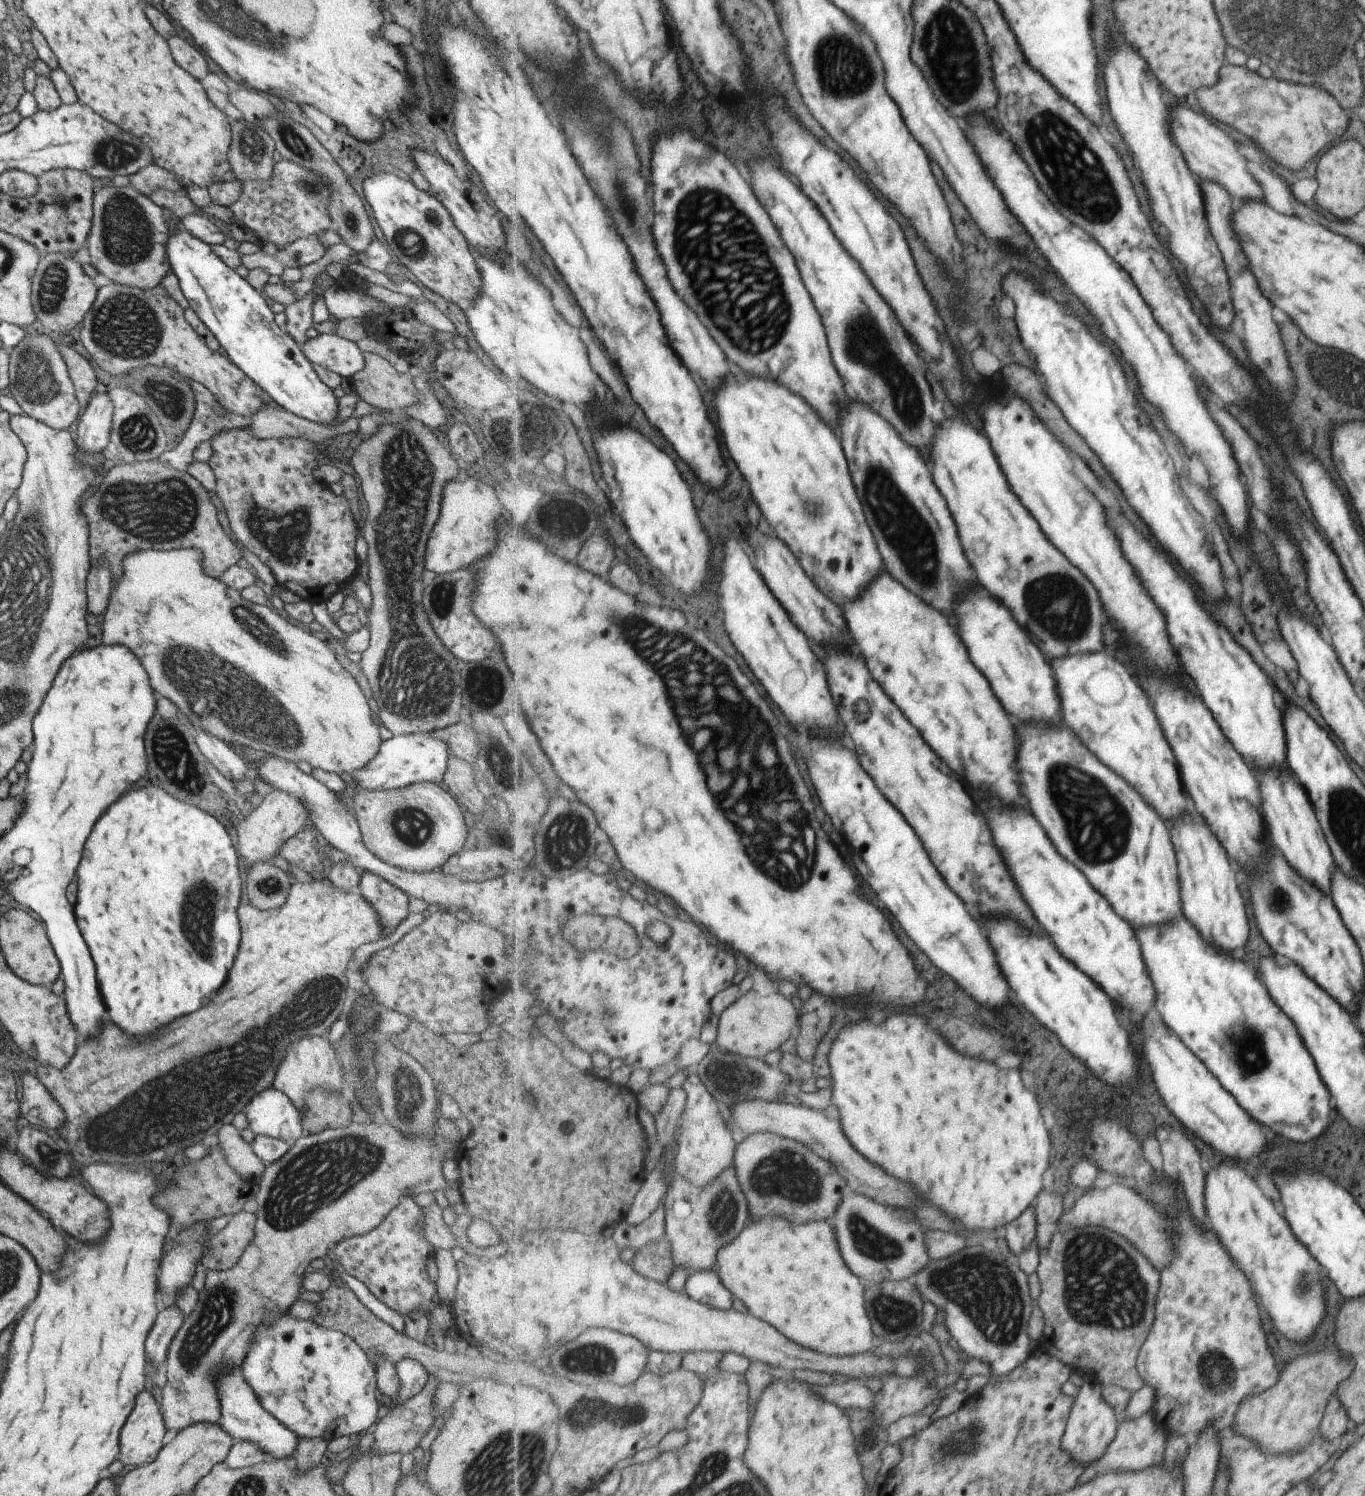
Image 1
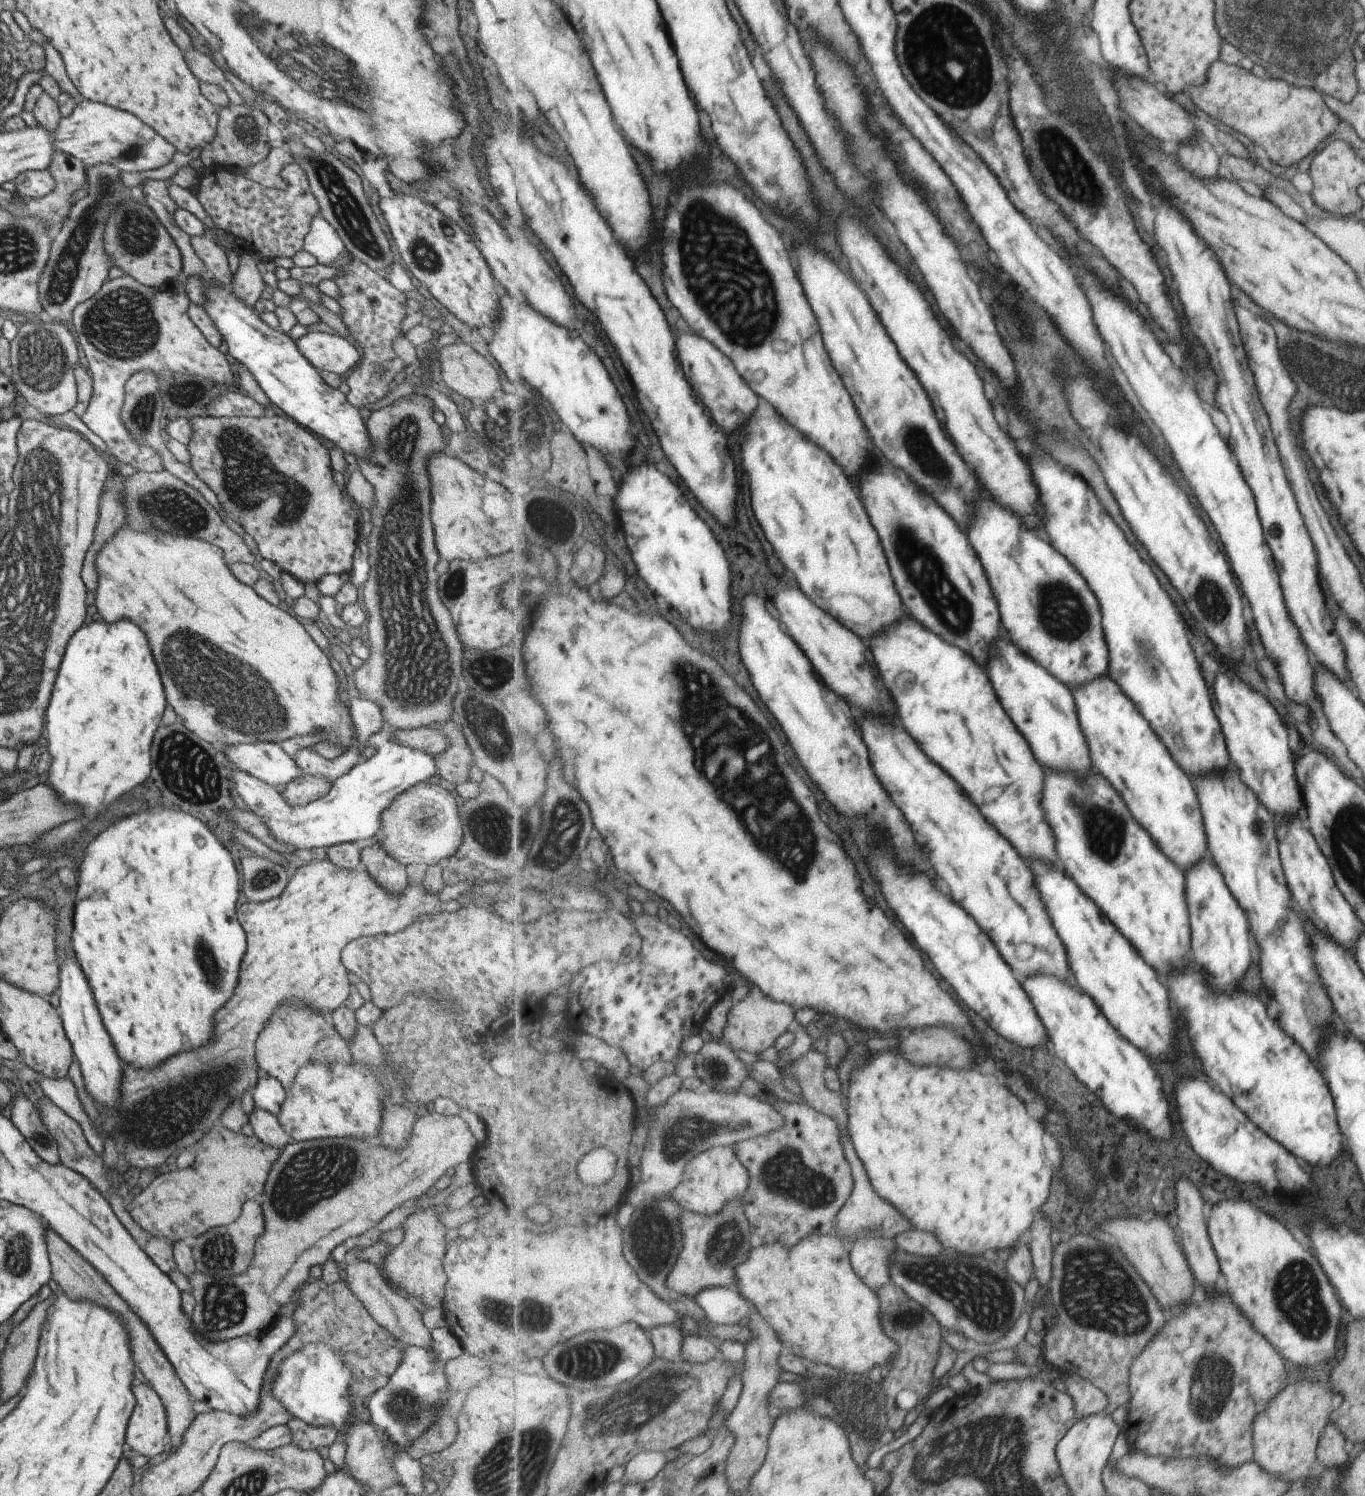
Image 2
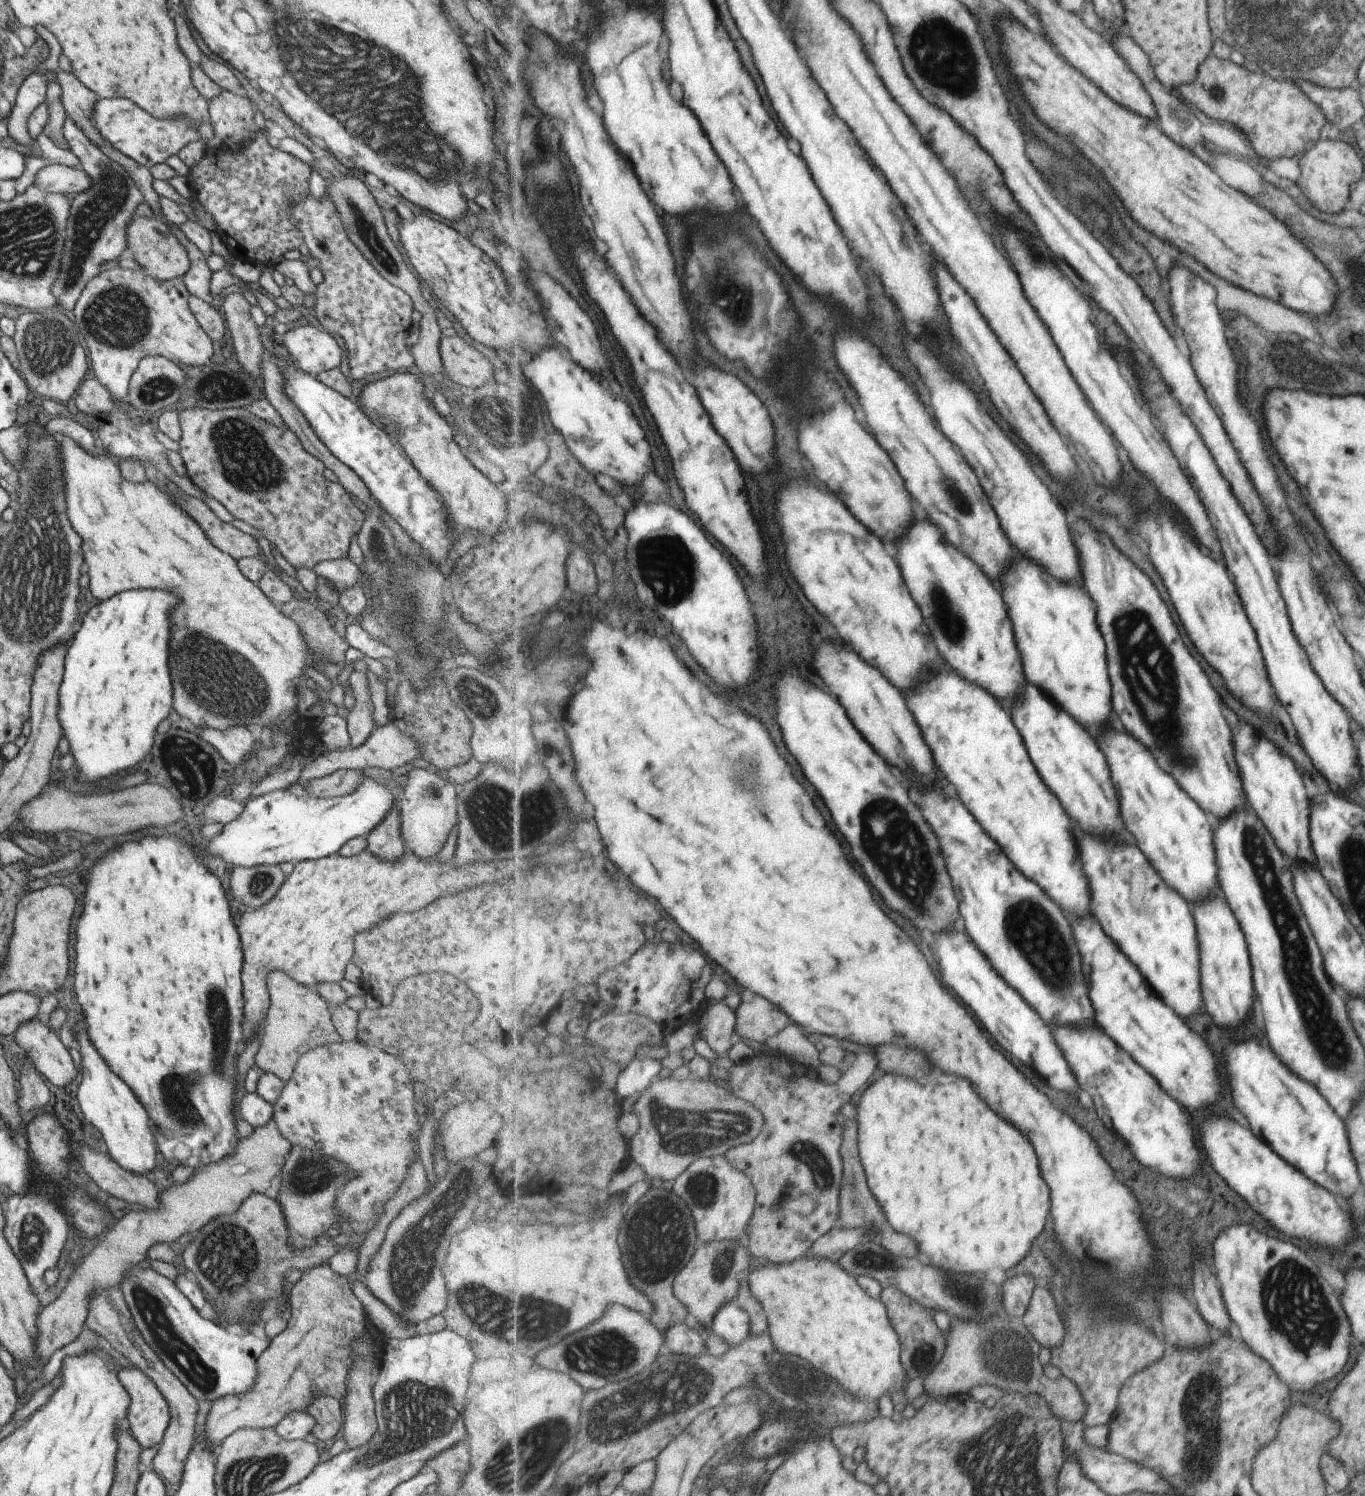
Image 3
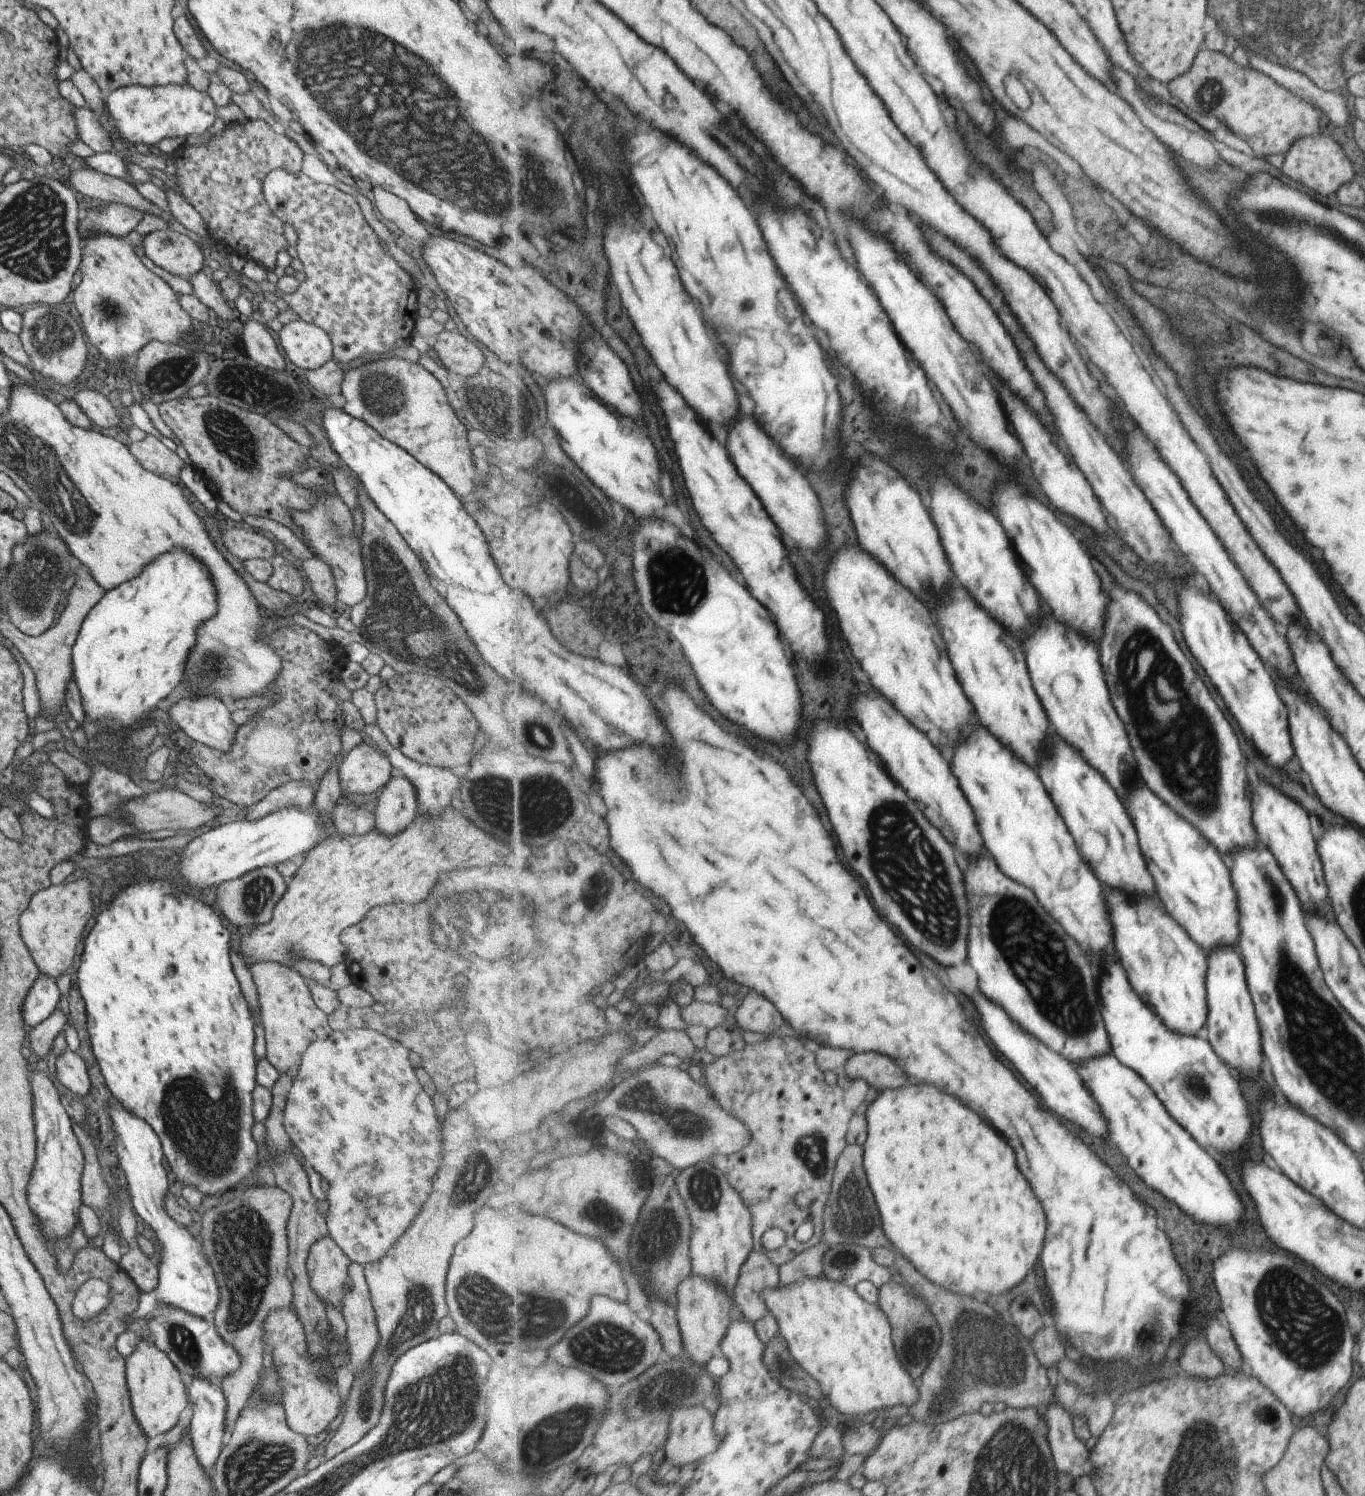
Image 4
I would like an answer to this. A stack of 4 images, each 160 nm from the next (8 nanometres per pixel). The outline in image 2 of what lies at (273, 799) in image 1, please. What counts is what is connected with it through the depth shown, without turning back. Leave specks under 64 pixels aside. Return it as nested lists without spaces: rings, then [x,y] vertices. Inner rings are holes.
[[[299,775],[286,784],[281,794],[290,805],[304,805],[327,794],[331,785],[332,782],[324,776]]]

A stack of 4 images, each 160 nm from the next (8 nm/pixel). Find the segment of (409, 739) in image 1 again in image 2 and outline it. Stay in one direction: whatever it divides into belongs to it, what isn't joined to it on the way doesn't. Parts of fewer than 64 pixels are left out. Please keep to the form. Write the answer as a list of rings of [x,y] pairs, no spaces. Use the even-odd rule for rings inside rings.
[[[389,730],[377,731],[368,738],[368,742],[376,748],[375,754],[368,760],[361,760],[352,766],[345,774],[332,782],[327,794],[307,804],[290,805],[281,793],[275,791],[275,786],[267,785],[243,771],[237,771],[230,764],[234,772],[232,774],[234,794],[240,796],[240,800],[246,804],[247,810],[260,818],[269,836],[273,836],[281,844],[293,846],[294,850],[299,850],[299,848],[309,848],[309,850],[311,848],[329,848],[331,845],[353,843],[354,840],[369,838],[373,834],[377,835],[381,826],[382,812],[390,805],[395,796],[418,782],[427,781],[428,778],[436,774],[436,768],[430,754],[390,741]]]

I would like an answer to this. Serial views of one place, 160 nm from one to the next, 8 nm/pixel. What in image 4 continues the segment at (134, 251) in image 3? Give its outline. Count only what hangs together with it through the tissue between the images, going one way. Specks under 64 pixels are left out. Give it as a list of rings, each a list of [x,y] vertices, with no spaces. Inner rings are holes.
[[[173,226],[143,236],[142,250],[155,266],[178,277],[189,277],[204,269],[199,246]]]

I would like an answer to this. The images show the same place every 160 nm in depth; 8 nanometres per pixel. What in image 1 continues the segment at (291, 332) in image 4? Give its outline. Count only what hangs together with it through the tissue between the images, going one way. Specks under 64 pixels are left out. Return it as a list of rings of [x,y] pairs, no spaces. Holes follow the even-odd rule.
[[[319,334],[307,339],[300,350],[310,364],[321,366],[339,377],[349,379],[363,370],[363,354],[355,342],[335,334]]]

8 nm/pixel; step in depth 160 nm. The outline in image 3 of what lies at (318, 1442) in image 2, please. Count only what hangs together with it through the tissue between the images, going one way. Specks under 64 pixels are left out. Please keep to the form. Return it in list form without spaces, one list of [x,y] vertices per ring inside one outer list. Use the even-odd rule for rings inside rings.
[[[315,1395],[306,1411],[317,1419],[310,1433],[313,1438],[322,1440],[332,1438],[341,1427],[342,1402],[329,1395]]]

